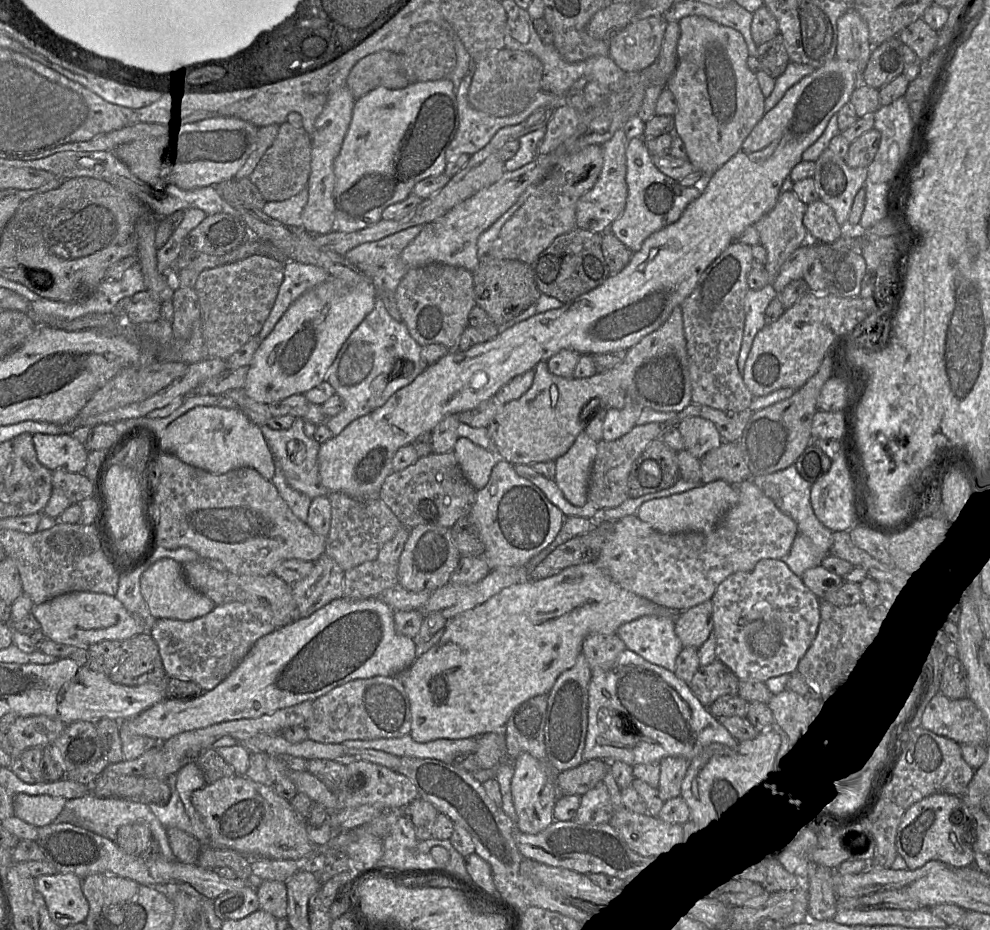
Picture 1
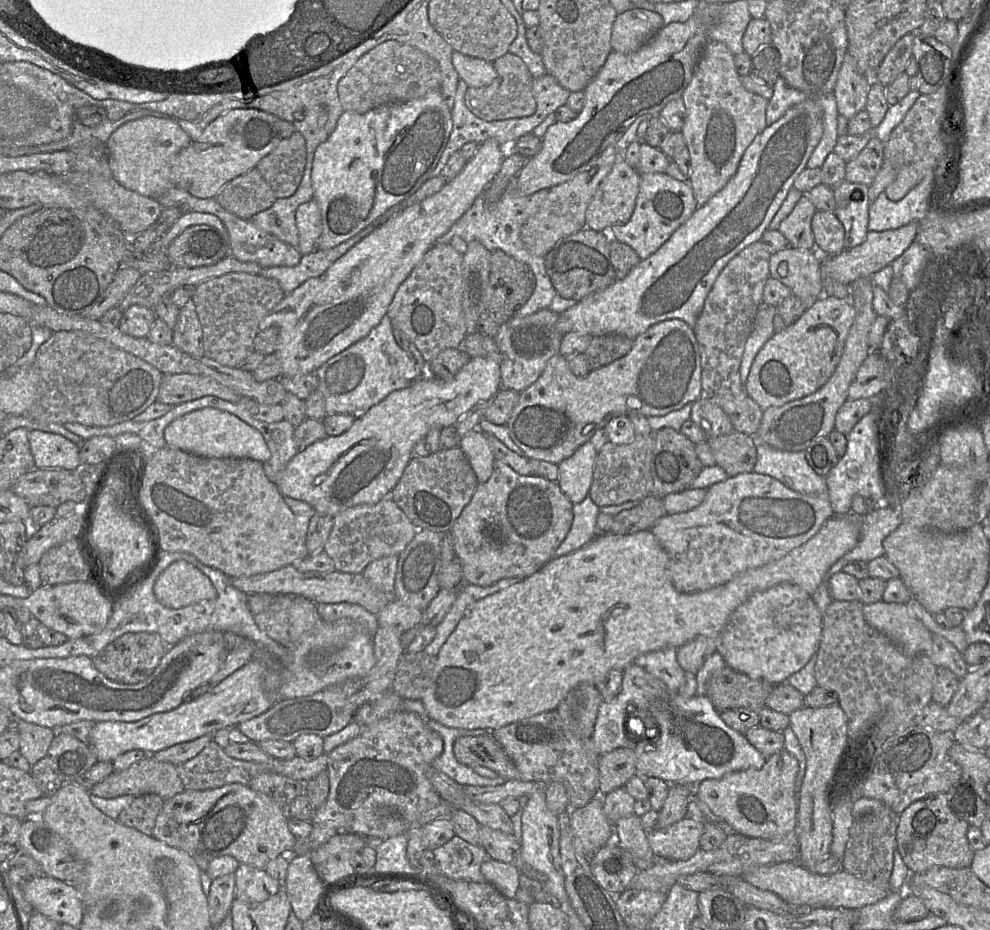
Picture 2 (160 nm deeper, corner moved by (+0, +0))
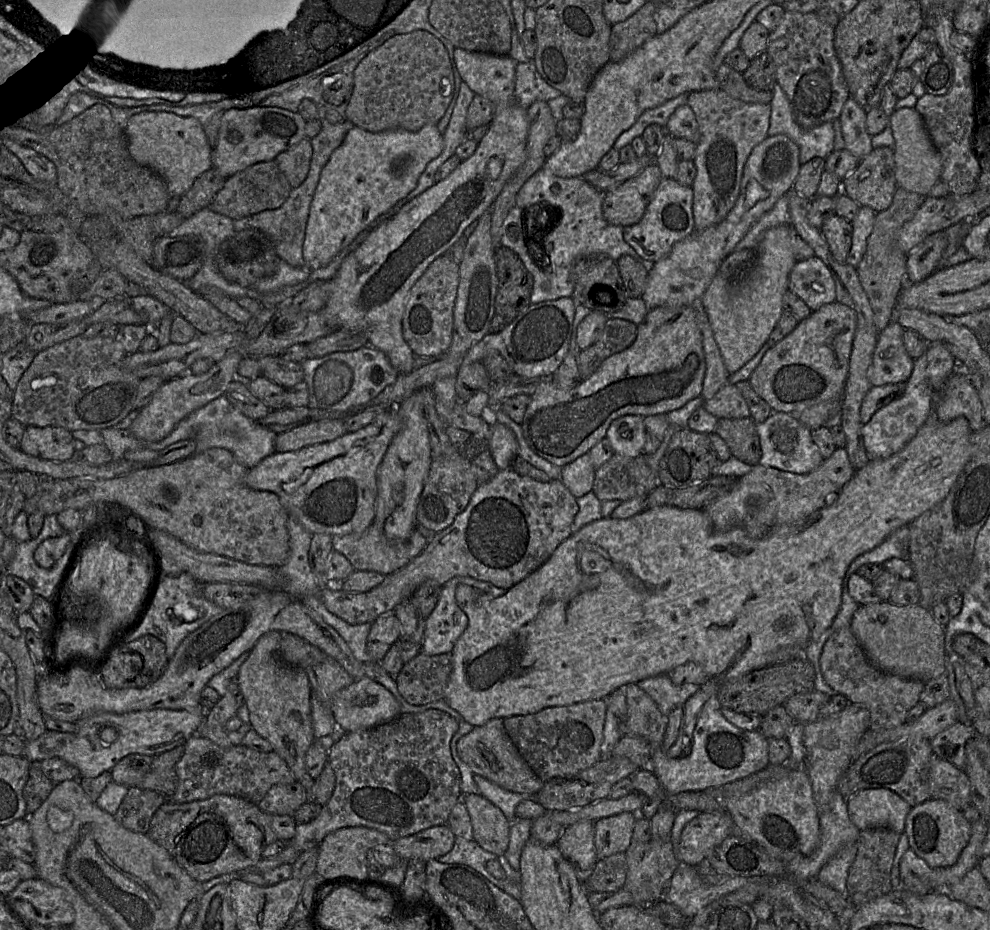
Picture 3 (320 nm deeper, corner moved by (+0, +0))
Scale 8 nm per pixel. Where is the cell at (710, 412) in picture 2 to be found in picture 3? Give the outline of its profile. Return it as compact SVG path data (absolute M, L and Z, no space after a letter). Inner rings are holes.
M727 383L702 406L717 419L750 417L749 407L735 384Z

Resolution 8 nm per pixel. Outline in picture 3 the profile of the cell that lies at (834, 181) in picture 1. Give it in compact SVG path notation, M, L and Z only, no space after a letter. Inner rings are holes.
M860 206L858 213L850 222L853 228L851 249L846 263L856 268L862 260L867 240L873 231L876 212L867 206Z

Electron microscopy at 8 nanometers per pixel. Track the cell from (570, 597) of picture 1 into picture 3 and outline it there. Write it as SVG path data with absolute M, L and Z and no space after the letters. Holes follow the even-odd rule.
M963 416L957 417L947 423L940 423L939 421L931 417L925 424L923 424L919 428L917 434L904 446L902 450L891 455L888 458L869 460L865 466L856 470L850 480L844 485L844 487L835 496L833 496L830 499L829 503L823 508L817 510L809 517L797 524L778 525L772 528L767 533L767 535L761 539L749 537L746 532L741 528L733 528L724 532L717 531L714 528L710 517L703 509L680 509L673 506L658 506L654 508L646 508L641 513L636 514L635 516L627 519L602 518L600 520L596 520L585 525L579 531L571 534L566 540L564 540L556 548L550 558L540 568L538 568L536 571L532 572L522 581L508 589L506 594L502 596L494 598L492 595L487 594L480 589L473 588L465 584L459 585L456 588L456 601L458 606L466 613L468 617L468 626L456 641L455 646L451 652L453 660L453 669L447 683L444 700L449 704L452 709L460 713L466 722L476 727L486 724L493 718L507 718L515 715L534 714L549 707L571 705L587 700L607 699L609 695L615 690L624 687L629 683L636 683L648 677L653 677L664 673L670 673L677 666L685 664L687 662L695 662L701 665L707 673L708 678L715 680L719 686L720 683L733 680L749 671L762 669L770 666L771 654L776 652L780 648L798 647L805 650L811 642L817 641L822 635L822 633L833 623L833 620L835 619L841 606L843 580L851 562L861 554L868 552L878 546L896 529L908 525L921 514L923 514L927 510L930 510L945 499L951 487L958 478L959 474L963 470L964 466L972 458L972 444L970 442L971 434L972 430L970 428L969 421Z

